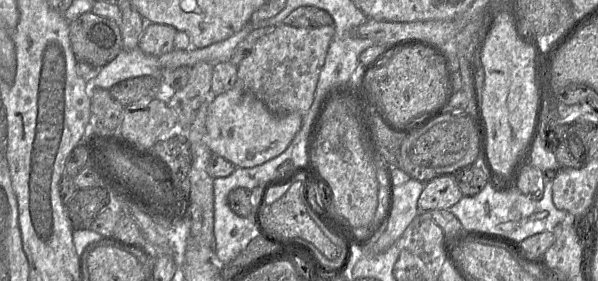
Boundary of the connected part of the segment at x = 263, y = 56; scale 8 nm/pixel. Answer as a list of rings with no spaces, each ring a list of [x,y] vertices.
[[[285,24],[261,37],[237,65],[237,76],[273,113],[306,113],[314,100],[320,72],[334,37],[333,26],[300,28]]]

